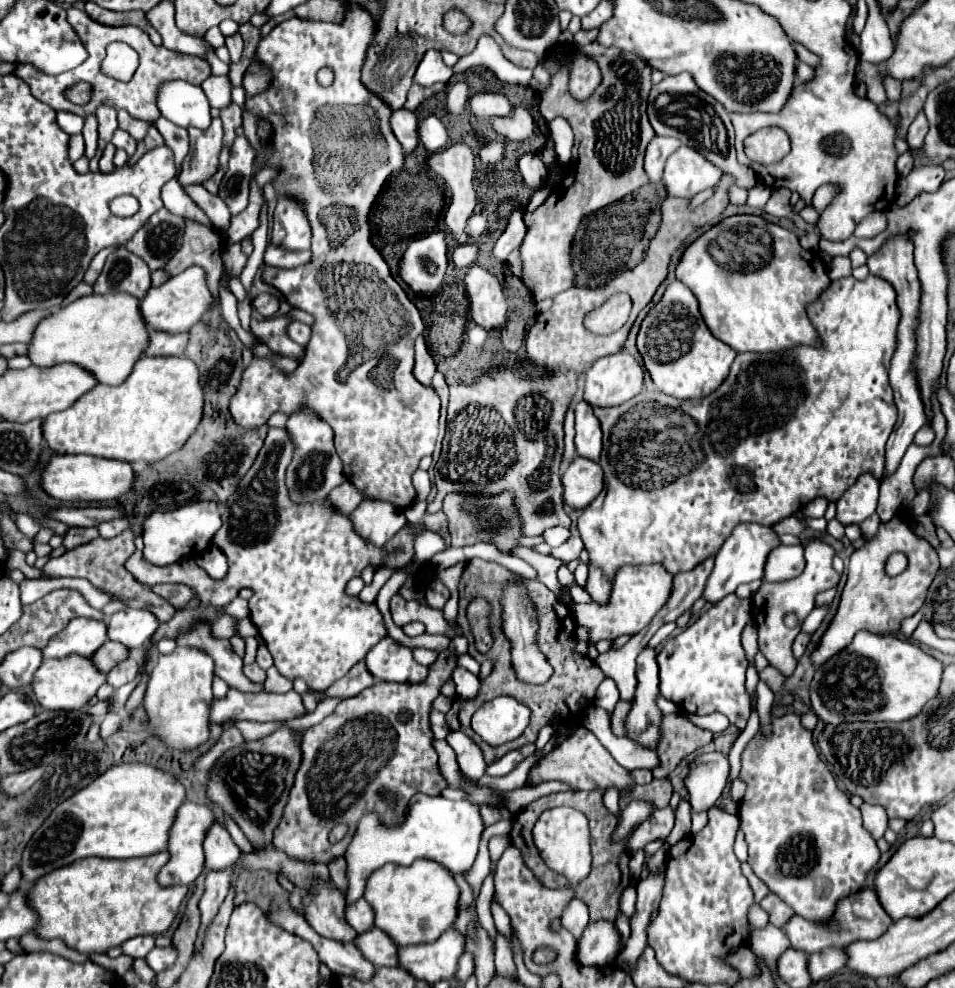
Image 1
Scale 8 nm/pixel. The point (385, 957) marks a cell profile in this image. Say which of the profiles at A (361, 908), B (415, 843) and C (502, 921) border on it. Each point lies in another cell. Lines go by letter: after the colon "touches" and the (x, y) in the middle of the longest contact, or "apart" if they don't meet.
A: touches (367, 931)
B: apart
C: apart

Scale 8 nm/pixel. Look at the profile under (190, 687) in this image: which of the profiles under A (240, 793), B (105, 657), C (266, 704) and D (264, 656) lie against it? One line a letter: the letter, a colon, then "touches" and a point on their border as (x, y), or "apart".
A: apart
B: apart
C: touches (208, 711)
D: apart

